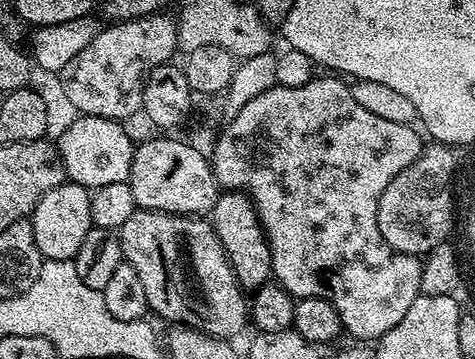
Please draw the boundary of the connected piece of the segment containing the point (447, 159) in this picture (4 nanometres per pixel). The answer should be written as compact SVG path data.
M429 143L422 148L421 154L411 163L411 167L403 167L391 183L387 183L387 191L379 195L379 235L397 253L406 253L412 257L424 258L435 247L446 244L449 232L453 229L453 176L457 173L457 157L452 148L440 143Z

